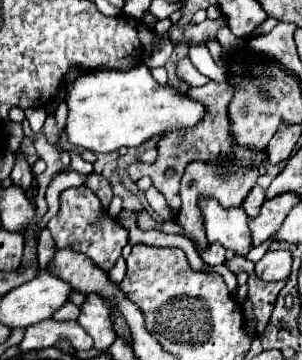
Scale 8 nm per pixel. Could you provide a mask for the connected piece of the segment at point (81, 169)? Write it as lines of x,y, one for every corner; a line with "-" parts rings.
72,151
68,152
71,158
71,165
65,171
77,171
81,174
88,174
93,172
93,164
85,162
83,159
77,160
77,154

